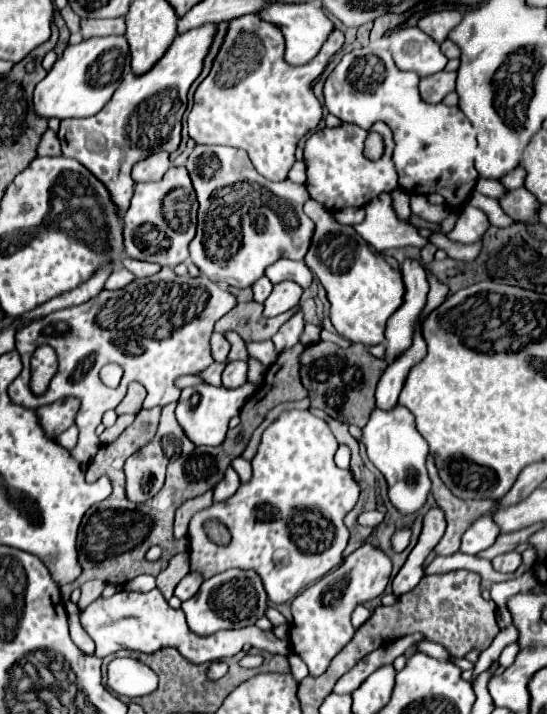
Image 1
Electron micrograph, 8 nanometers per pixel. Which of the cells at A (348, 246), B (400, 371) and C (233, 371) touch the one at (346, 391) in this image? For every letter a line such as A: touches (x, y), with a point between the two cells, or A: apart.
A: touches (360, 343)
B: touches (377, 385)
C: apart

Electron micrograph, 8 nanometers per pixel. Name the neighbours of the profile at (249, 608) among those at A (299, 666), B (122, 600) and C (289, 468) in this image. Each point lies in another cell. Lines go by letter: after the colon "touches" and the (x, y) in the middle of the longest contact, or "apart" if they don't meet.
A: apart
B: touches (214, 632)
C: touches (245, 569)

